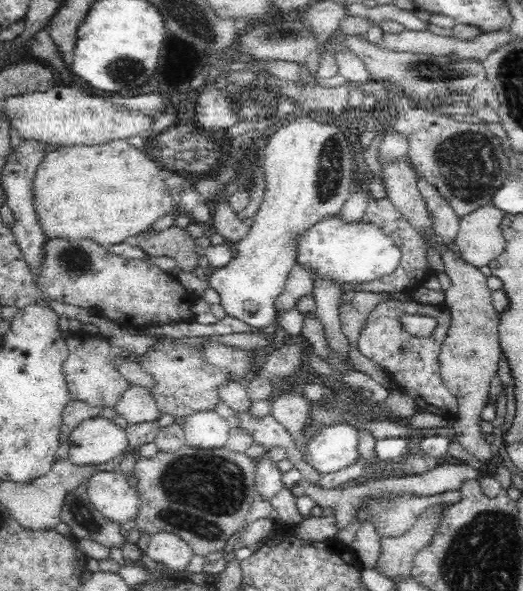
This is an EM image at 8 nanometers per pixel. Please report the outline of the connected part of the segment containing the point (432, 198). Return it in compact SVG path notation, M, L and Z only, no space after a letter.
M424 180L418 181L417 189L427 205L428 222L431 222L432 230L445 241L445 246L455 243L460 218L431 184Z

